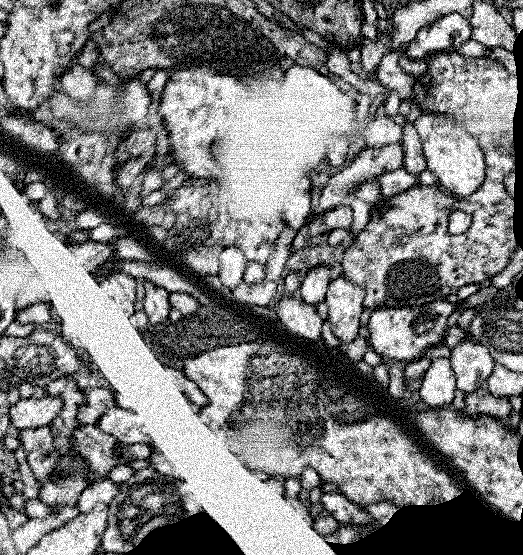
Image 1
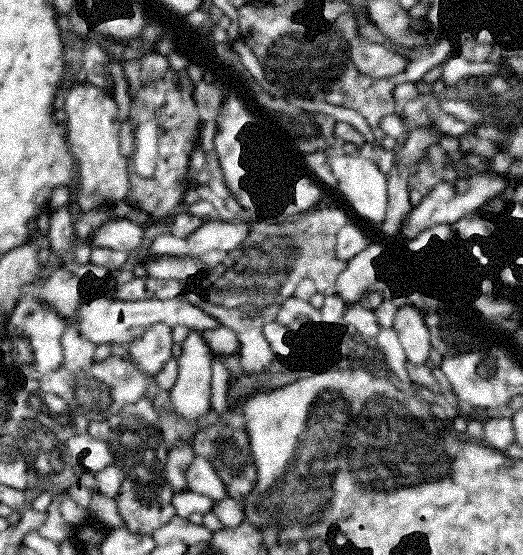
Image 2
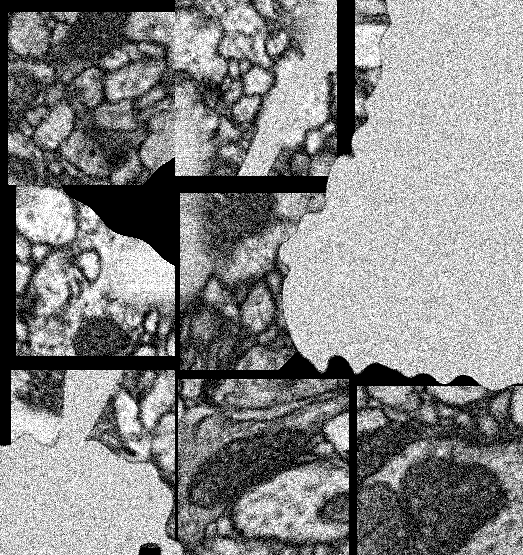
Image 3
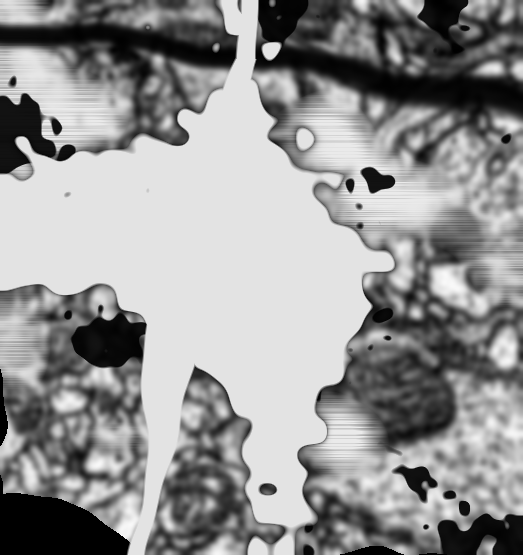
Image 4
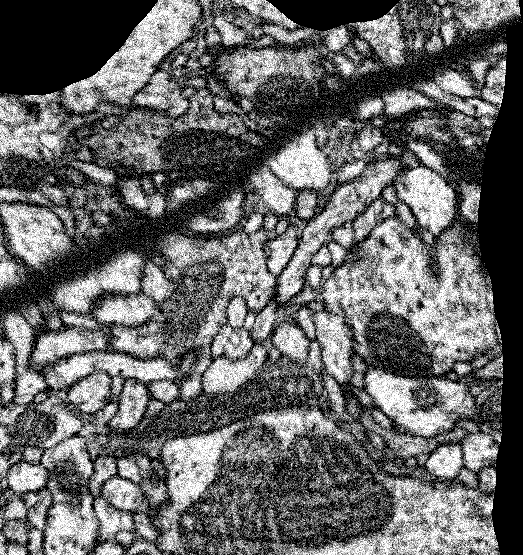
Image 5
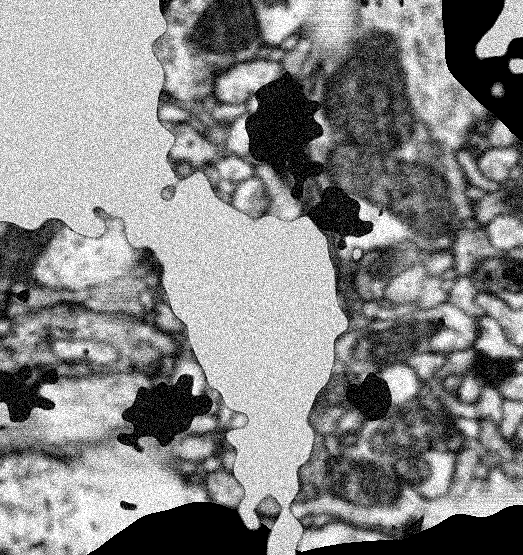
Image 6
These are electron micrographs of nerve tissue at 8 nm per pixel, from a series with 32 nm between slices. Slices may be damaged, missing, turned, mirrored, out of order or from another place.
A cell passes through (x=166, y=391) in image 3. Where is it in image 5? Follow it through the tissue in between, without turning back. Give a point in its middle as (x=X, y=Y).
(x=51, y=346)

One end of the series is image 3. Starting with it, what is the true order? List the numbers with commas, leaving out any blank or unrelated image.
3, 1, 4, 5, 6, 2

